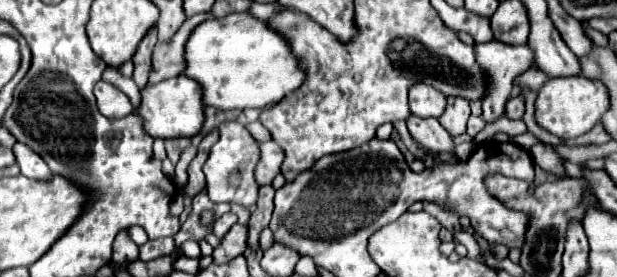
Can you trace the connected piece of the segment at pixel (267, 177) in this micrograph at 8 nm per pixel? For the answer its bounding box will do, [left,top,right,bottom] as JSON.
[256,142,282,184]

